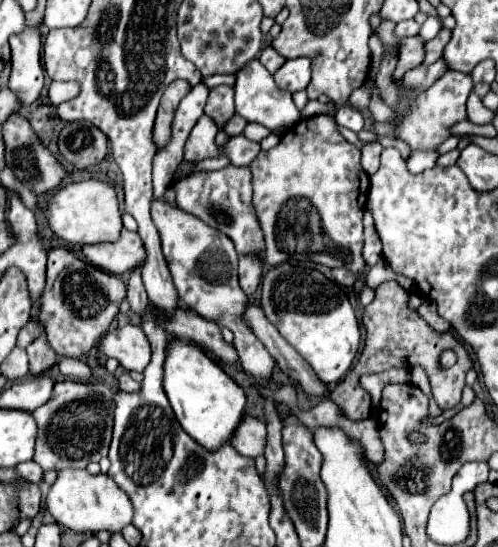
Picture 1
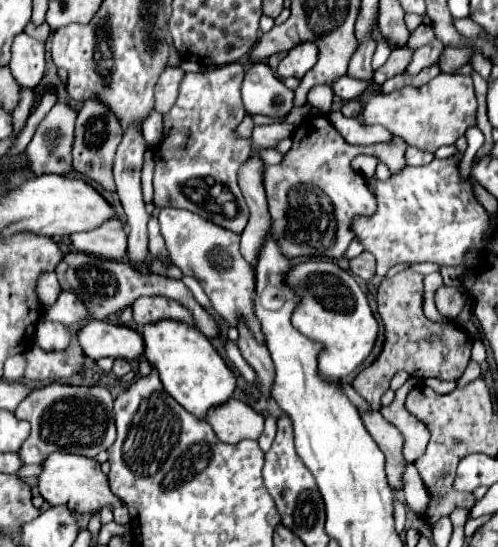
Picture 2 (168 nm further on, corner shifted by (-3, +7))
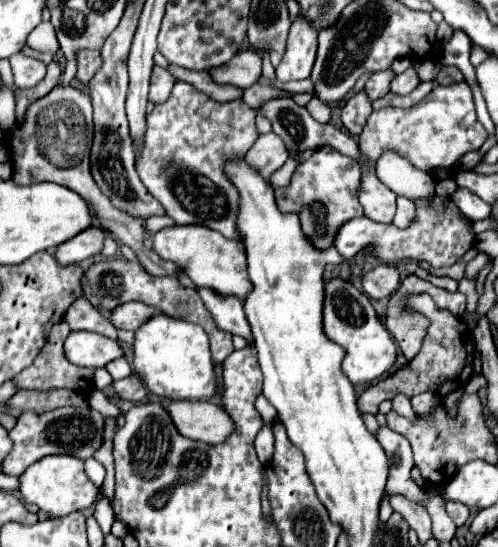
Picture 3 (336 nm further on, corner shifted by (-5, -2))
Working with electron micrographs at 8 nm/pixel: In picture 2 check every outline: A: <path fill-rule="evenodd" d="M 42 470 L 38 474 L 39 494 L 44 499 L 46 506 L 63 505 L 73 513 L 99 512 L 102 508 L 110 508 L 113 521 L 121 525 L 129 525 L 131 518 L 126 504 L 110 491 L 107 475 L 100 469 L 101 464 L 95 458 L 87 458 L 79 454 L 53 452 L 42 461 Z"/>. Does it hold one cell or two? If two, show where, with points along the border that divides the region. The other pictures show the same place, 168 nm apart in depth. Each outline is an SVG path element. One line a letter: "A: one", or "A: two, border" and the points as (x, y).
A: one

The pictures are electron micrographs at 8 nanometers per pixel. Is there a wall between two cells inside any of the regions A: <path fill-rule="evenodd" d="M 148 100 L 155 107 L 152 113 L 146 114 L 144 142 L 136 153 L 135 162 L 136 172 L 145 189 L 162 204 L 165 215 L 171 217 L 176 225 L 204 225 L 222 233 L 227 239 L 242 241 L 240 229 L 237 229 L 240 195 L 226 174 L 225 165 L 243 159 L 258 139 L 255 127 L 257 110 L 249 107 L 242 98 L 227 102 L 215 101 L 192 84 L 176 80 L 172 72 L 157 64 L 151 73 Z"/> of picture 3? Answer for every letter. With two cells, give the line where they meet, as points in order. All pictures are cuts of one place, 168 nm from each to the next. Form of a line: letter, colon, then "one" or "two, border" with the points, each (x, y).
A: two, border (176, 80), (172, 85), (169, 96), (164, 101), (155, 104)

